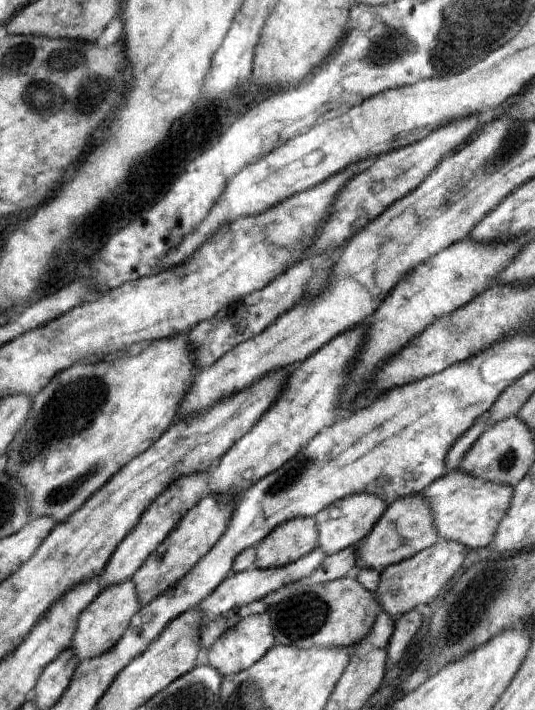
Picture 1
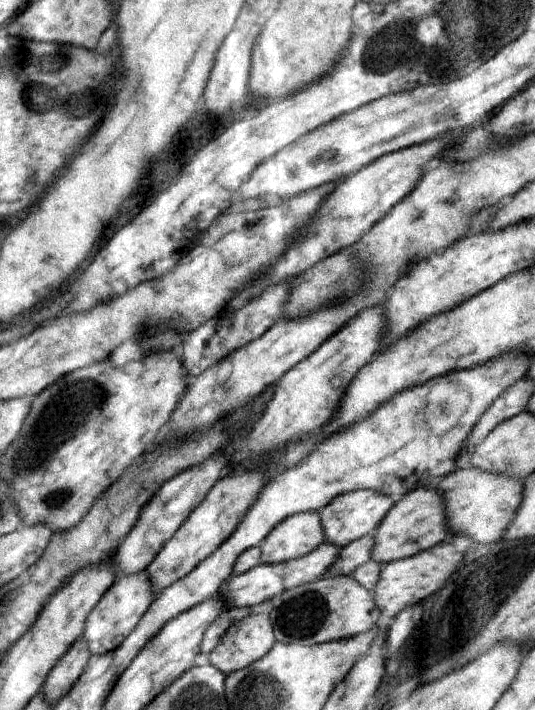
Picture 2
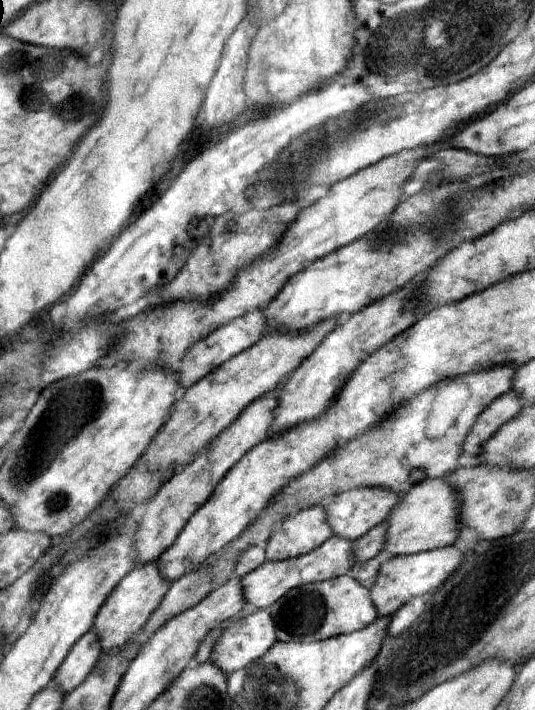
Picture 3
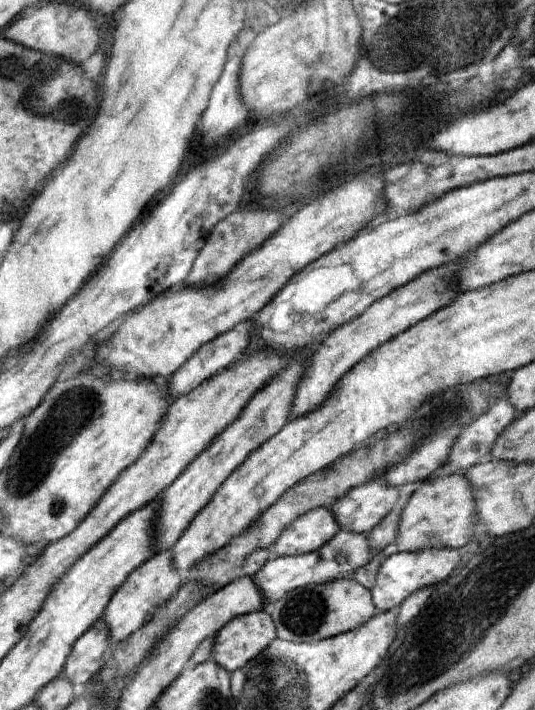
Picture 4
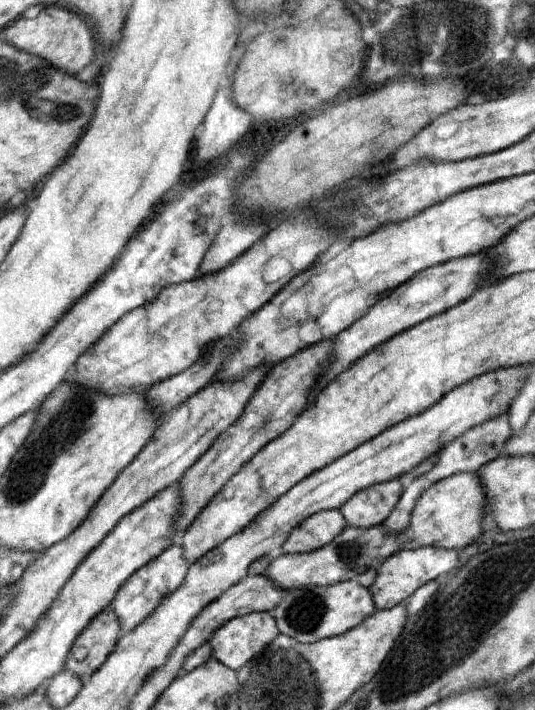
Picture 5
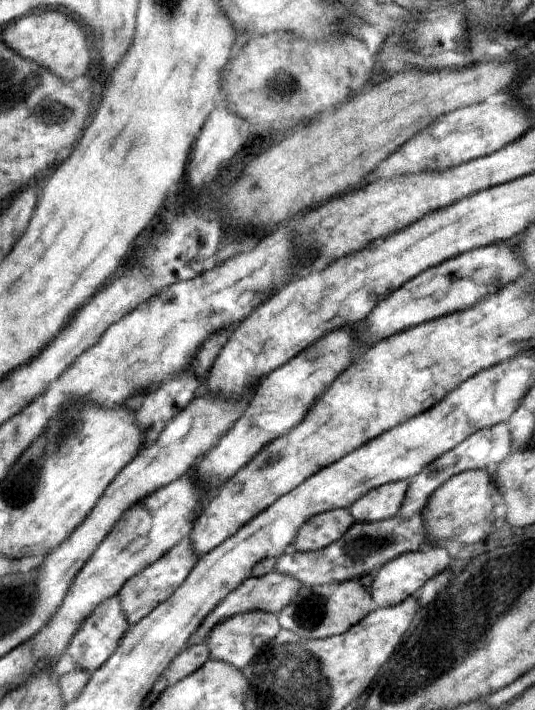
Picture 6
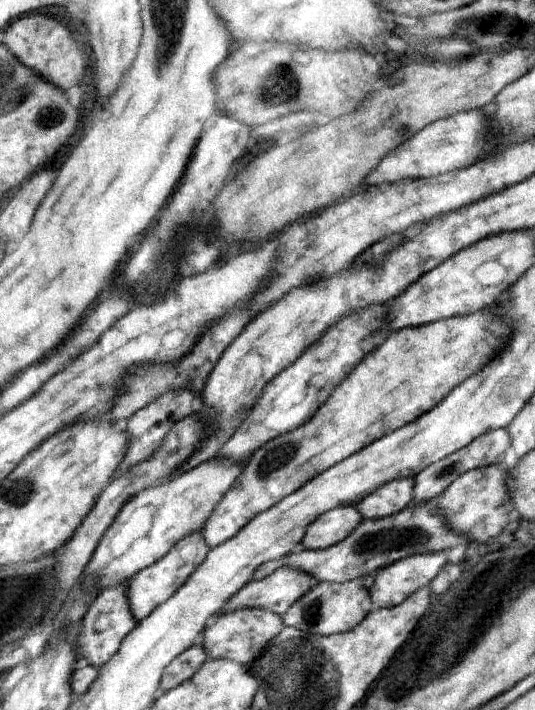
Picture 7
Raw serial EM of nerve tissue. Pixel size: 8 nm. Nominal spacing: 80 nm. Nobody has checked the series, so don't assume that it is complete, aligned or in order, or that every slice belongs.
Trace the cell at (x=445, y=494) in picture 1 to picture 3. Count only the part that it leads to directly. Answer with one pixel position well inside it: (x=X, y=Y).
(x=495, y=501)

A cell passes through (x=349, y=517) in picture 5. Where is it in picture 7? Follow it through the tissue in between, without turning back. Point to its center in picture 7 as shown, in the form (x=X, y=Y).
(x=393, y=498)

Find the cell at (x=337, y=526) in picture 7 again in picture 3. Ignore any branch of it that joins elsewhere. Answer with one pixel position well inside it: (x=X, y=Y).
(x=308, y=530)

